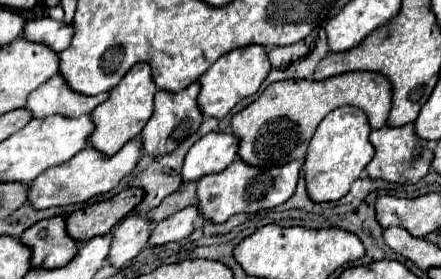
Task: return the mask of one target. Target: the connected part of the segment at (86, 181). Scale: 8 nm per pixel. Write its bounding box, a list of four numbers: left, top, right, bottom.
[27,137,143,209]

